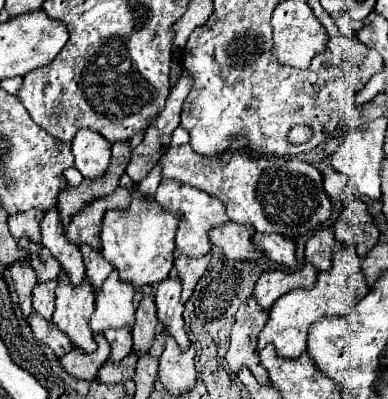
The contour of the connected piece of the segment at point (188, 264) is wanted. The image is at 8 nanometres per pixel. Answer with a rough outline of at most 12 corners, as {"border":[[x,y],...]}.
{"border":[[212,252],[202,258],[176,254],[174,266],[184,282],[182,302],[190,298]]}

